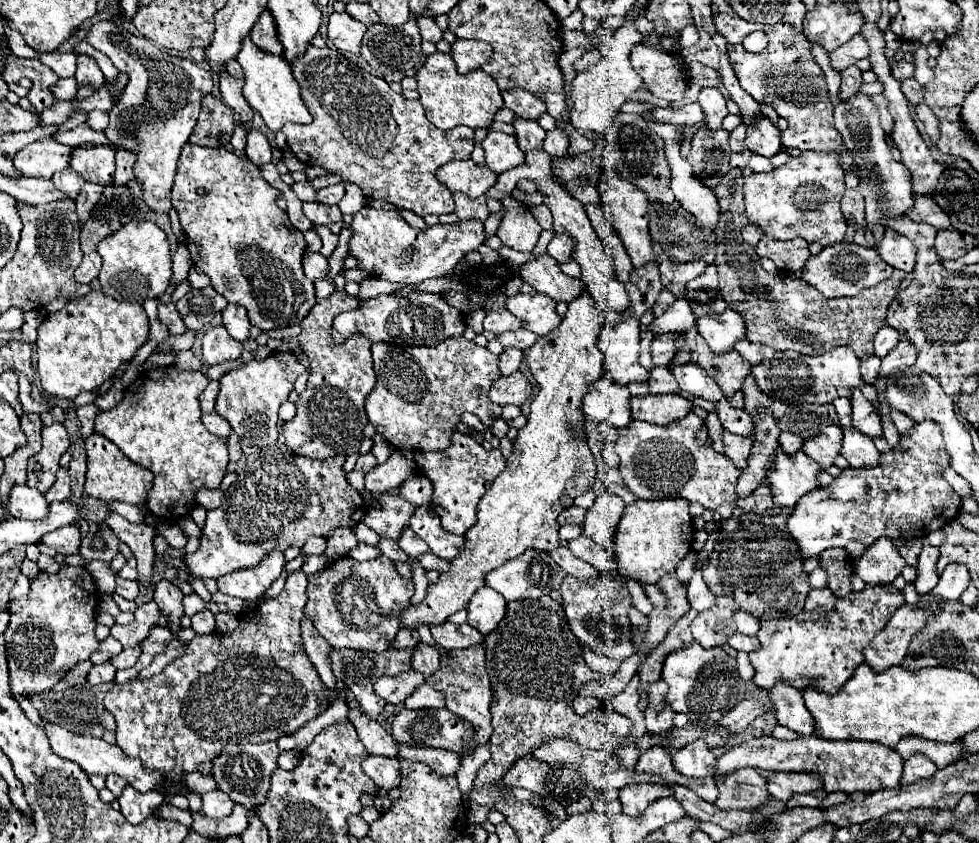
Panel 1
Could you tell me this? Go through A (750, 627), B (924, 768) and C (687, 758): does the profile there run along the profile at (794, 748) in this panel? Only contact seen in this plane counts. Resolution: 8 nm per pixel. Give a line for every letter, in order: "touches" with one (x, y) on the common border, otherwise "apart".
A: apart
B: touches (901, 772)
C: touches (715, 766)

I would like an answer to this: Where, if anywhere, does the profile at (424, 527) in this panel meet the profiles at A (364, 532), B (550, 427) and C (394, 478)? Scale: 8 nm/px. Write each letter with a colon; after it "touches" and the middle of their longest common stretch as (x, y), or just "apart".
A: apart
B: touches (461, 548)
C: apart

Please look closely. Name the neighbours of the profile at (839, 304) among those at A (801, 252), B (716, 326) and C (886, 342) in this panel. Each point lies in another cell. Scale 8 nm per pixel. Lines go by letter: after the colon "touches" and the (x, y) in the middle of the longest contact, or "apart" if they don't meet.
A: touches (757, 252)
B: touches (741, 317)
C: touches (875, 335)

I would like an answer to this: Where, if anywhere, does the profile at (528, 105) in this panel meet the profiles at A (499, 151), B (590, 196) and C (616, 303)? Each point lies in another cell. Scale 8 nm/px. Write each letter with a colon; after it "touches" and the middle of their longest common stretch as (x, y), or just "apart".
A: apart
B: apart
C: touches (526, 119)

